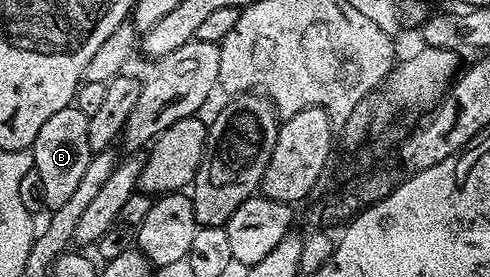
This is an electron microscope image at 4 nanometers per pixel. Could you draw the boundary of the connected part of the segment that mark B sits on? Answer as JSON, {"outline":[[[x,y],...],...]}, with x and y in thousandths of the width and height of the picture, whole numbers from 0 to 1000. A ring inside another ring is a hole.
{"outline":[[[151,379],[124,394],[124,408],[108,408],[108,422],[84,451],[84,480],[76,480],[59,538],[71,570],[69,617],[84,639],[92,679],[92,751],[133,740],[157,686],[173,610],[182,610],[190,556],[182,538],[182,422]]]}

